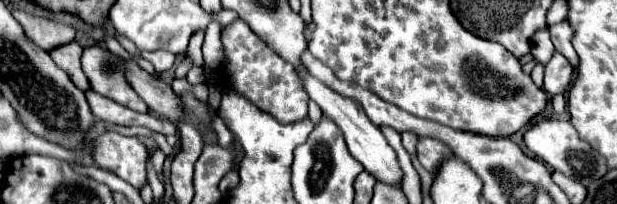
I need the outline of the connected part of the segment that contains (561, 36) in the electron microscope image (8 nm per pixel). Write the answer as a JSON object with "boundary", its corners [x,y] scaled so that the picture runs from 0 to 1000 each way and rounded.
{"boundary":[[[908,108],[908,118],[891,127],[888,157],[891,157],[901,255],[908,255],[927,314],[927,333],[937,333],[937,265],[927,235],[927,137],[921,137],[917,108]]]}

